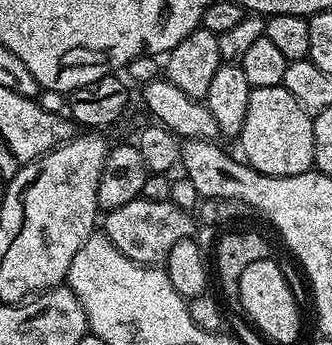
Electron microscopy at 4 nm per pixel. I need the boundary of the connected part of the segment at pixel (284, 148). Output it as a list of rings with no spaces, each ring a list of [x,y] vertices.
[[[282,86],[254,88],[245,112],[245,128],[237,136],[248,166],[270,178],[297,176],[315,165],[313,160],[313,117],[293,100]]]

